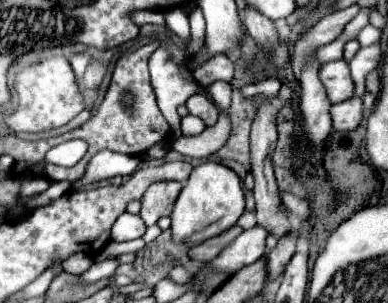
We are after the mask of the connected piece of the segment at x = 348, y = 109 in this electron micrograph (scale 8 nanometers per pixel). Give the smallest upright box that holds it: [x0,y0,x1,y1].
[332,97,362,131]

